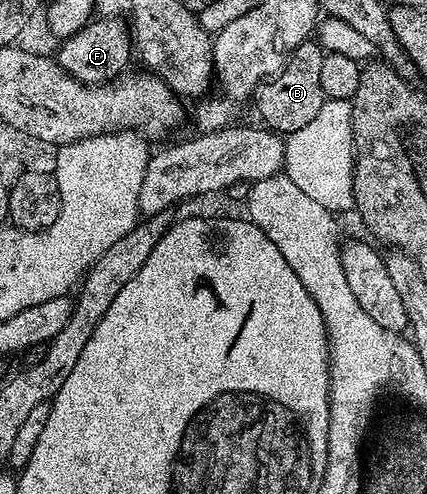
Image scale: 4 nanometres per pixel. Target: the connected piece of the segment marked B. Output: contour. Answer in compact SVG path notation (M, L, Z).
M308 39L291 53L285 67L274 77L263 82L253 94L255 109L264 126L273 133L288 135L301 130L316 118L324 103L321 91L321 59L325 50L314 40Z

